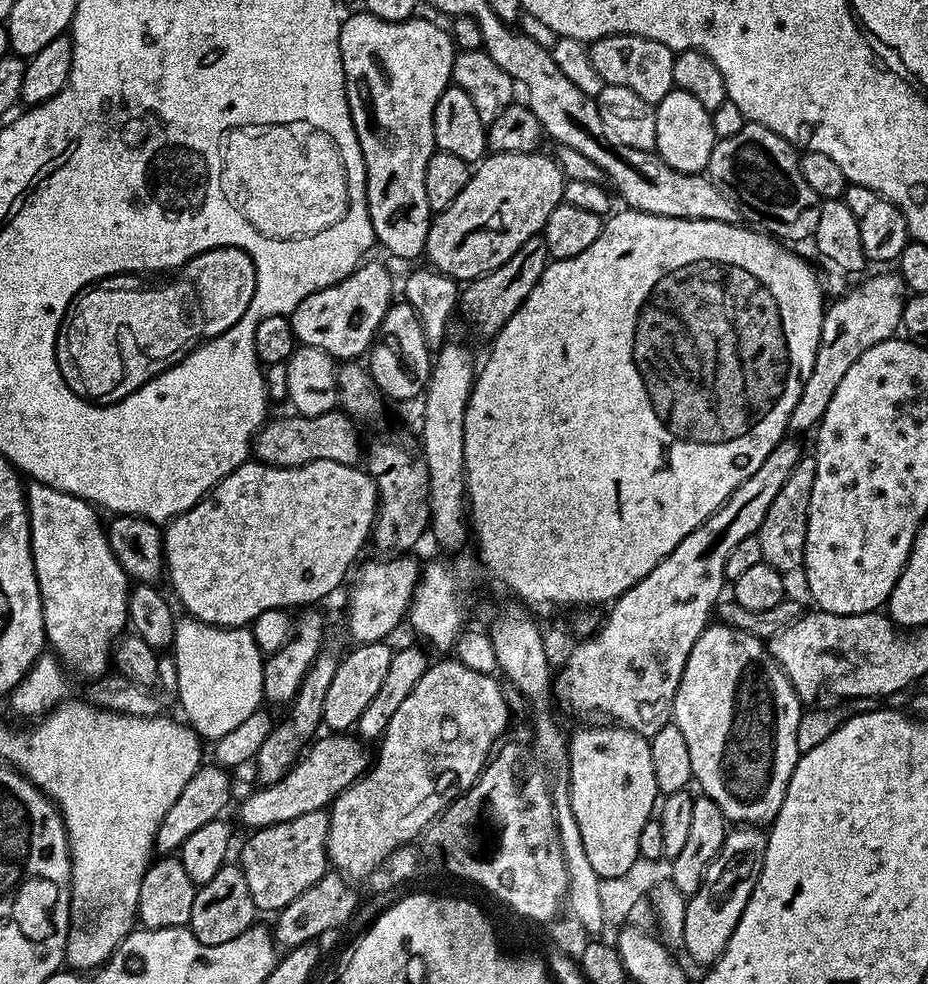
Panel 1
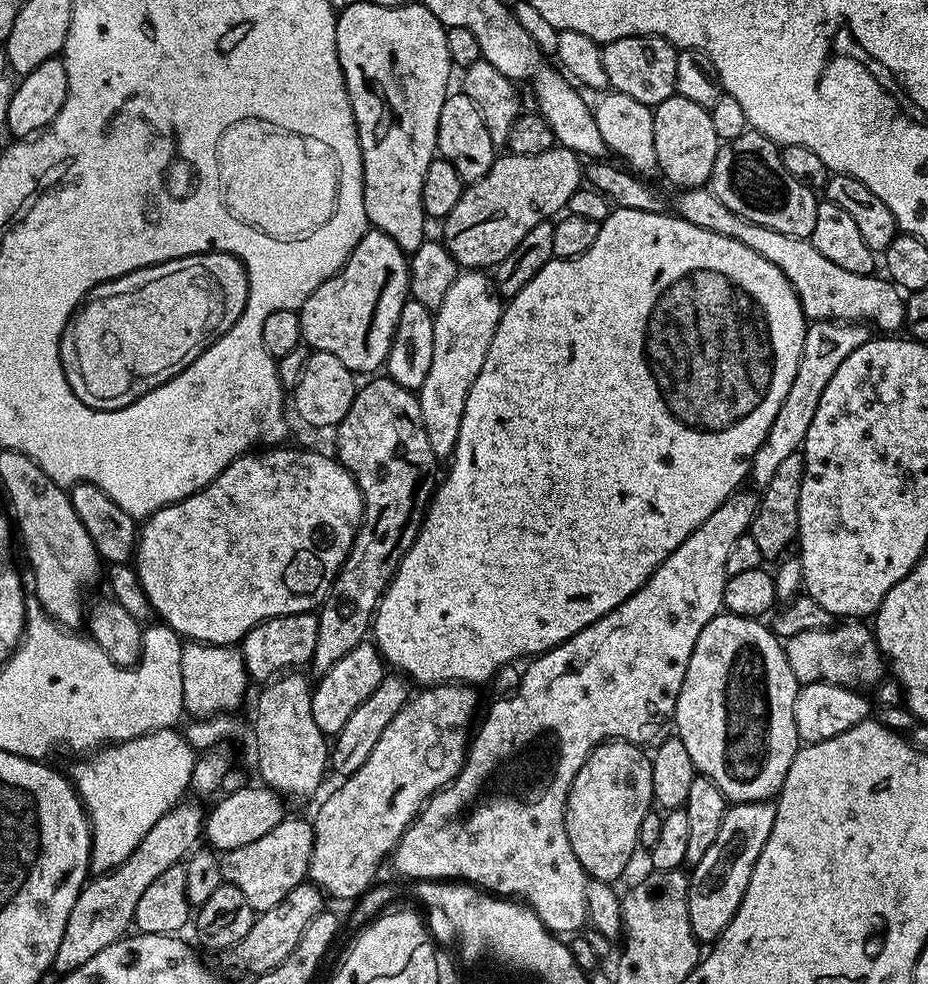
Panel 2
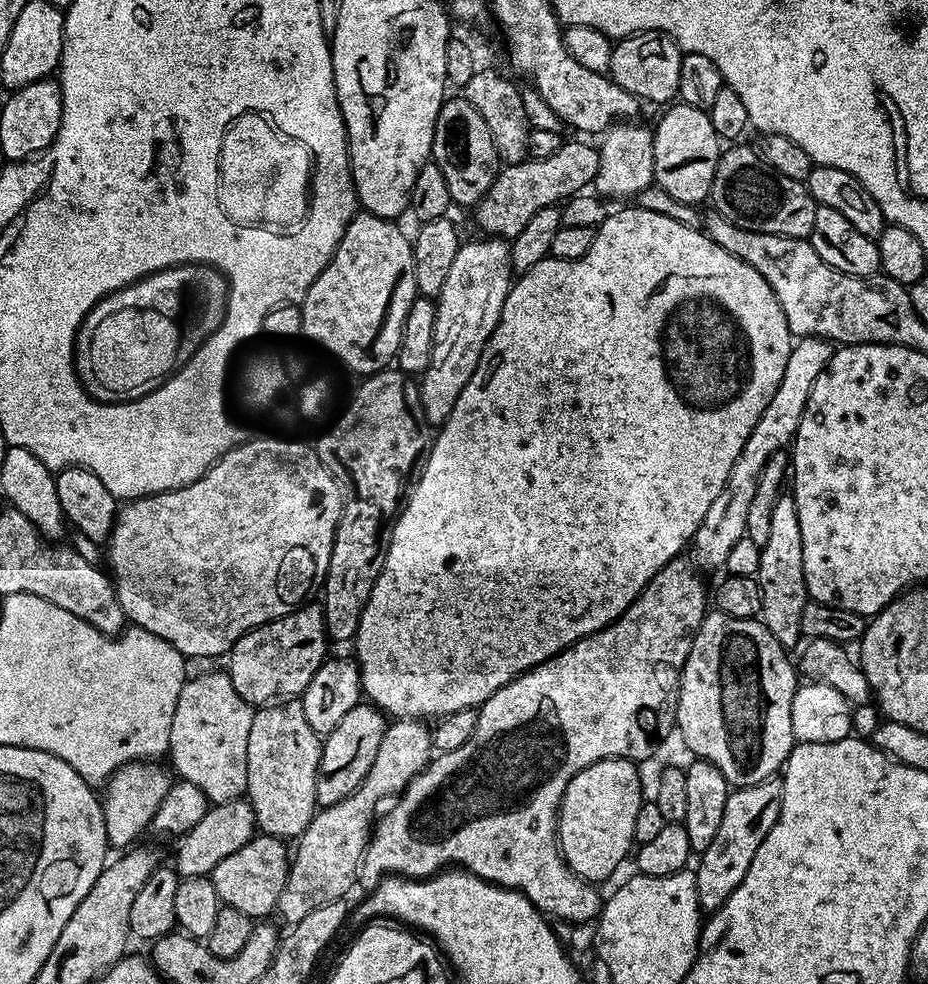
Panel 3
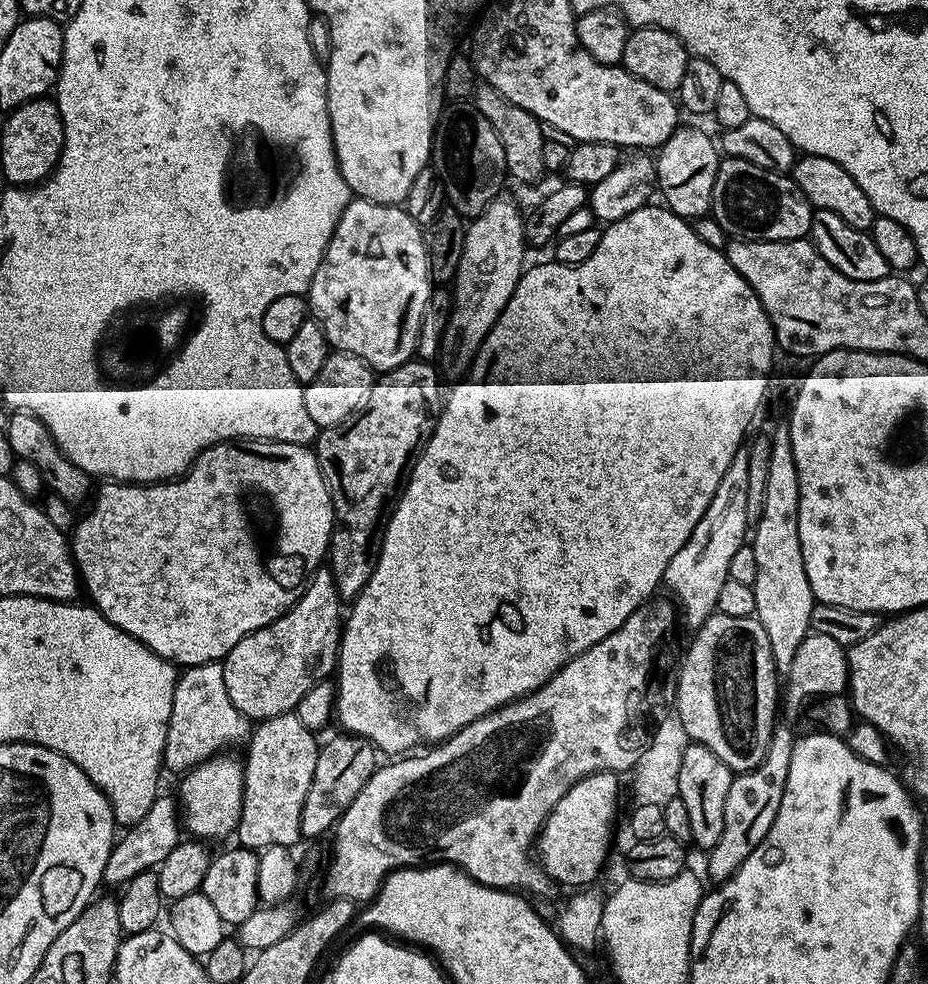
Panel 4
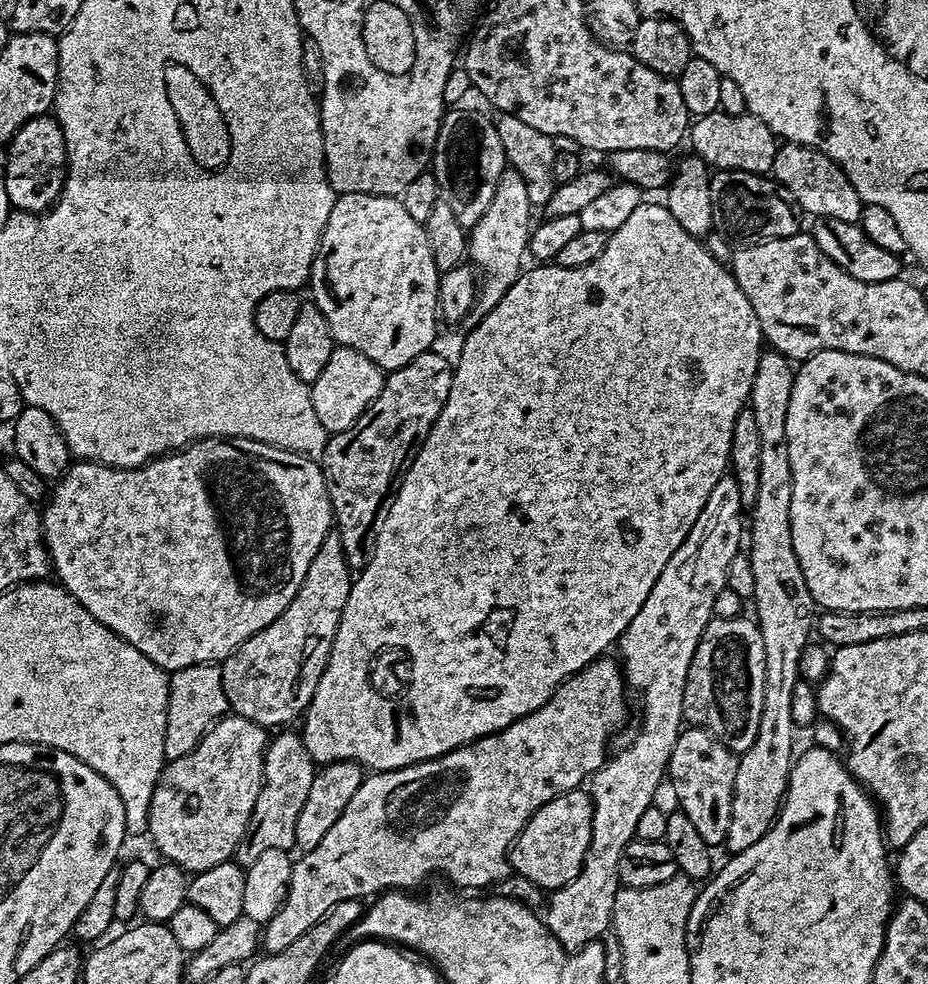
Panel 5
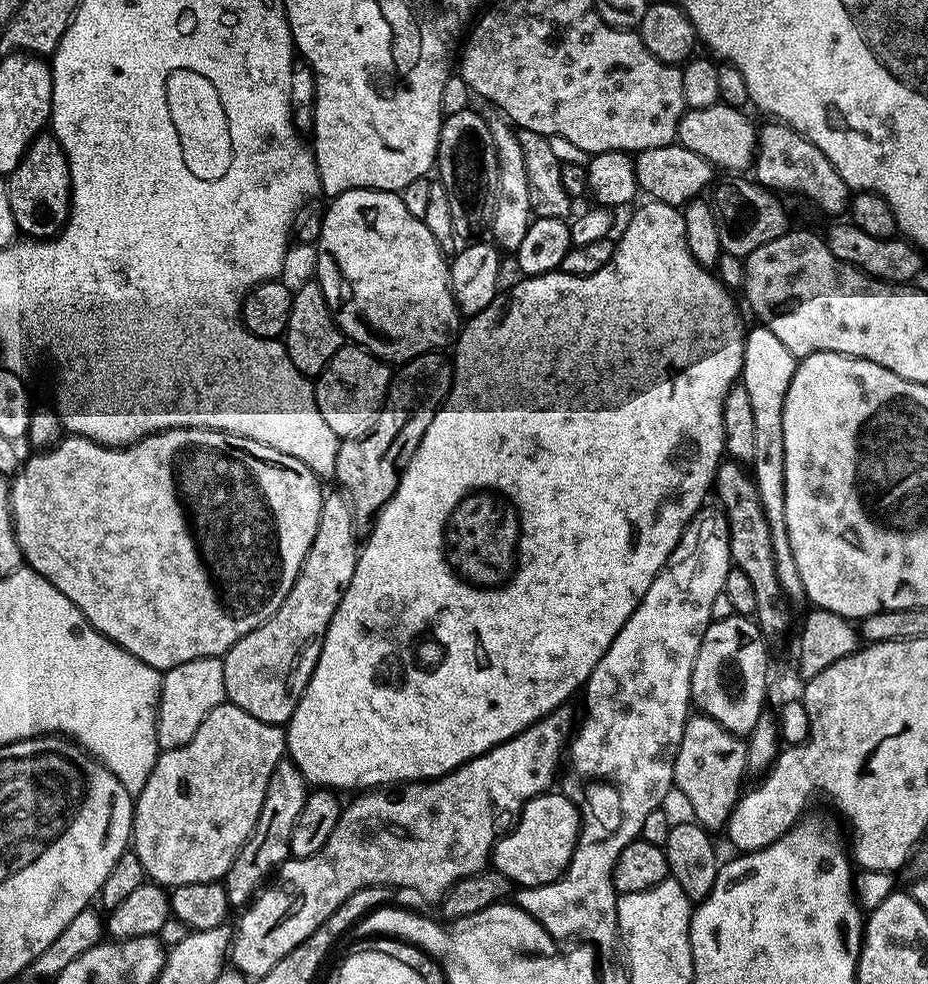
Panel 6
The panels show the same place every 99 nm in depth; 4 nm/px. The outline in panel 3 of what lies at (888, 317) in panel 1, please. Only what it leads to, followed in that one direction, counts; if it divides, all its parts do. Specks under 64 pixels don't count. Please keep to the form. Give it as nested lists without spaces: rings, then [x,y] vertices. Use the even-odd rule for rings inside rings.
[[[802,336],[793,343],[790,358],[786,358],[786,374],[782,374],[782,382],[778,382],[778,390],[774,390],[770,406],[762,410],[762,418],[758,418],[754,430],[750,430],[750,438],[746,438],[746,446],[742,446],[742,454],[738,454],[738,459],[726,478],[726,486],[722,486],[722,494],[714,498],[710,510],[706,510],[706,518],[702,518],[702,526],[698,526],[690,541],[690,553],[692,552],[693,556],[691,559],[701,569],[723,569],[734,542],[745,536],[746,513],[750,510],[754,490],[758,490],[762,466],[766,466],[766,462],[770,462],[774,454],[785,451],[795,440],[798,422],[802,422],[802,410],[806,410],[810,390],[818,374],[826,370],[833,351],[833,345],[821,336]]]

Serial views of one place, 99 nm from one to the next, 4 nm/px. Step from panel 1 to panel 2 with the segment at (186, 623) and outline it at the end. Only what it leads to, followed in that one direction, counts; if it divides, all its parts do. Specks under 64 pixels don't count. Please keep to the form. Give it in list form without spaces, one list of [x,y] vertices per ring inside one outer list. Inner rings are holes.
[[[190,642],[182,654],[183,700],[185,709],[203,718],[233,711],[246,692],[250,678],[245,670],[244,658],[237,647]]]

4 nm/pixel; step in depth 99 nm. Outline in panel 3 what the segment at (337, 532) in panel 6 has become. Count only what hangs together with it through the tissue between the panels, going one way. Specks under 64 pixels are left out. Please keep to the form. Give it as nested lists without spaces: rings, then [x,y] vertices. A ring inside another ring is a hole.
[[[305,603],[282,618],[271,620],[250,630],[245,636],[238,638],[238,642],[234,642],[234,646],[226,654],[226,661],[228,660],[226,671],[230,682],[234,682],[234,690],[238,690],[238,694],[242,694],[242,698],[247,704],[267,706],[281,698],[300,698],[310,685],[314,674],[324,664],[329,655],[328,647],[330,647],[324,621],[324,609],[319,603],[312,603]]]

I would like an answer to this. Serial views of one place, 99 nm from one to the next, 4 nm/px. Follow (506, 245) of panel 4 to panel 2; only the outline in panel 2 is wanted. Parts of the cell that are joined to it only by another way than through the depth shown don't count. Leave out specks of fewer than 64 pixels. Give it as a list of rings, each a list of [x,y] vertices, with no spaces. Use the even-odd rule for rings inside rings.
[[[464,270],[457,274],[454,286],[446,290],[442,306],[435,308],[432,317],[434,359],[430,361],[430,371],[418,395],[422,426],[430,441],[430,450],[434,450],[438,458],[451,457],[458,440],[458,426],[462,424],[462,410],[466,410],[466,394],[470,394],[470,386],[474,386],[482,362],[486,362],[486,350],[490,350],[494,330],[498,330],[502,300],[493,281],[484,276],[487,275],[480,270]]]

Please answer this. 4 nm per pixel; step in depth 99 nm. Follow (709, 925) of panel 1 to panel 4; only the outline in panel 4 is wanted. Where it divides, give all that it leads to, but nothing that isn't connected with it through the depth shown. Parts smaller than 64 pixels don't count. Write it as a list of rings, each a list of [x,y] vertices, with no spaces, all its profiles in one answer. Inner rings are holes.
[[[777,723],[770,738],[770,746],[766,746],[766,756],[762,758],[760,765],[749,772],[733,775],[730,791],[726,793],[726,818],[722,818],[722,834],[716,845],[707,849],[706,852],[708,876],[712,879],[713,885],[723,884],[725,880],[732,877],[738,870],[738,866],[742,866],[742,862],[746,862],[746,858],[750,858],[750,854],[754,854],[758,842],[762,842],[762,838],[766,838],[766,834],[770,834],[770,826],[774,826],[778,806],[782,806],[782,794],[786,790],[786,774],[790,774],[790,757],[794,754],[794,746],[798,739],[797,733],[794,734],[791,730],[793,729],[787,723]]]

